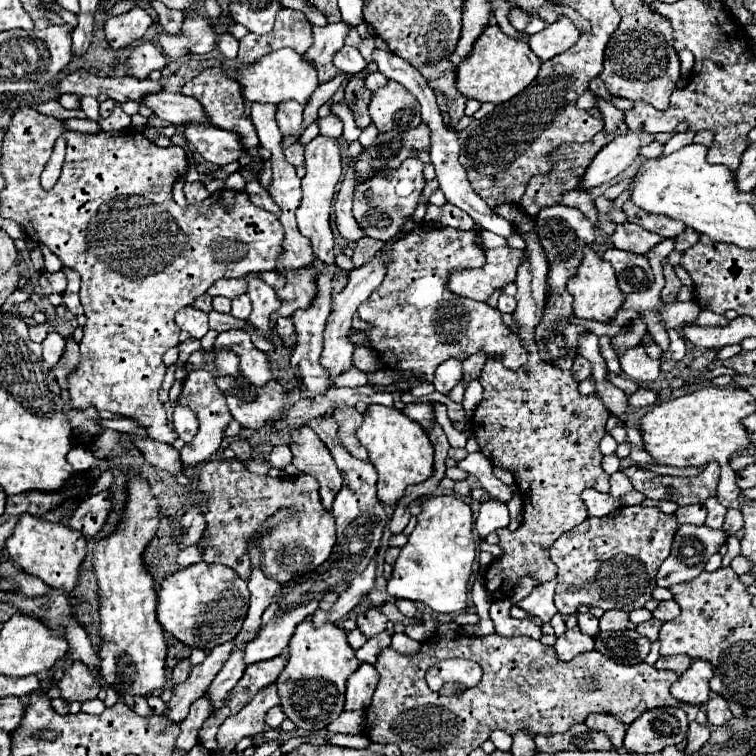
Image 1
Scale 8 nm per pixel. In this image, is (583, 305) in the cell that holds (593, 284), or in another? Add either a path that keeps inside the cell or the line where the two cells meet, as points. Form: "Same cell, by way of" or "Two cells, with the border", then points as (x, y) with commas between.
Same cell, by way of (588, 295)

